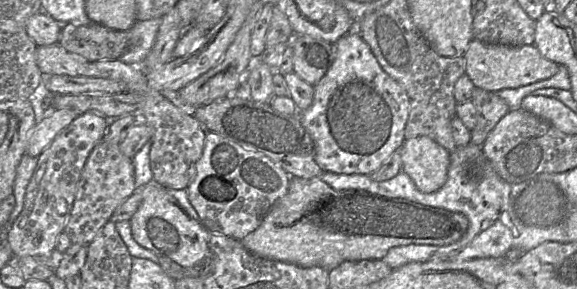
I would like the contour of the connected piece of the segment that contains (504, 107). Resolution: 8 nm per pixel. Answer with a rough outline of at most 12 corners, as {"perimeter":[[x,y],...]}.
{"perimeter":[[474,88],[471,143],[485,139],[510,108],[495,92]]}

